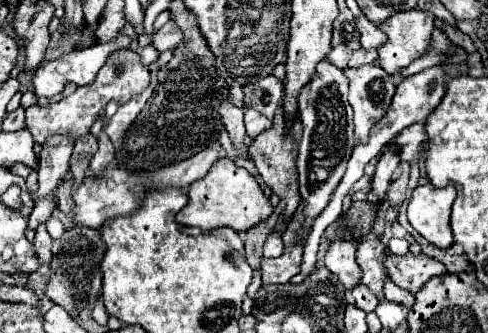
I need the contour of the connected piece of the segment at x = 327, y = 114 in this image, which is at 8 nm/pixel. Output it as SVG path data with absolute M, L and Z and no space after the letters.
M326 60L318 62L314 78L302 88L298 96L298 110L300 110L304 132L298 146L296 168L298 168L300 196L306 200L306 208L304 208L306 222L302 232L308 234L314 218L326 208L330 196L340 184L346 170L346 162L350 158L350 150L356 144L352 106L348 104L348 82L344 72Z

